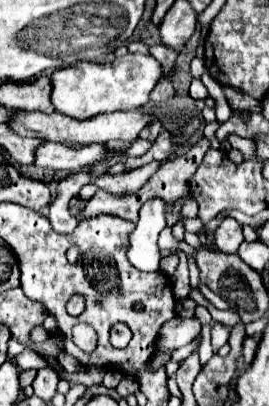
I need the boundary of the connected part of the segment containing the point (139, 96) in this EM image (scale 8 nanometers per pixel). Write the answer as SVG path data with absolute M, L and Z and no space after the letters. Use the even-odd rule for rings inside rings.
M127 53L125 57L119 57L113 63L81 61L77 65L59 69L51 75L51 101L55 111L83 121L101 113L143 107L149 101L149 93L159 77L163 77L159 61L141 53Z

